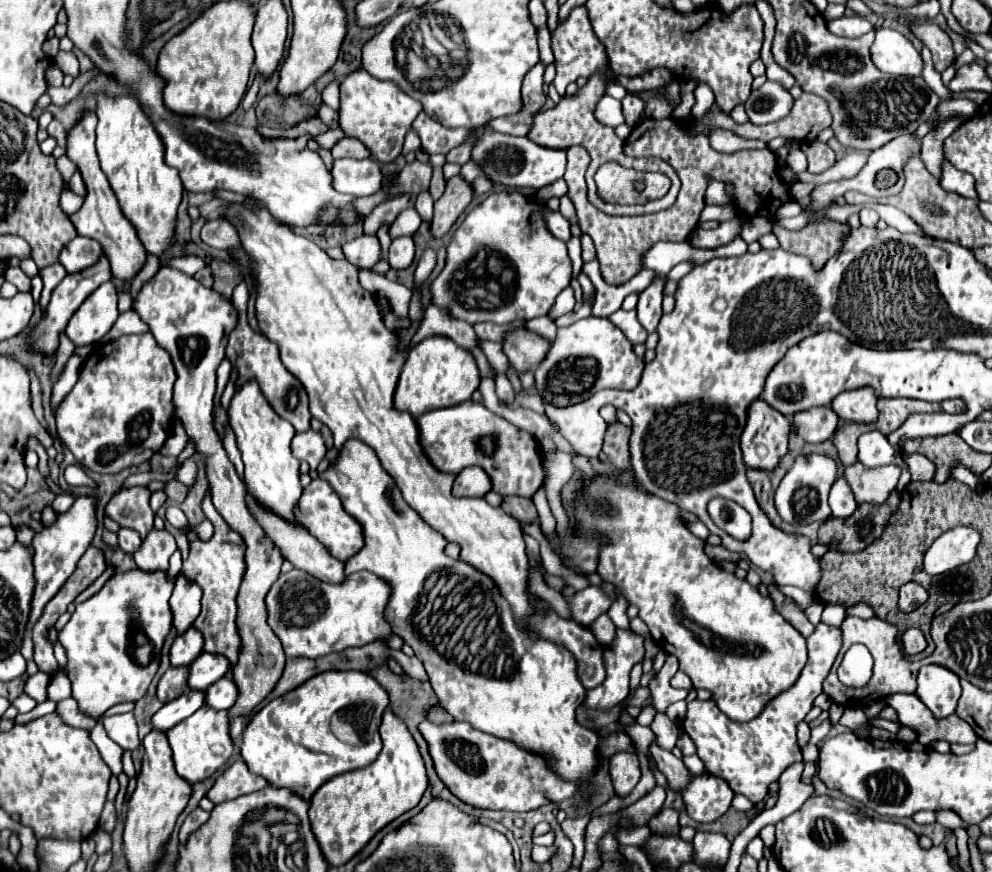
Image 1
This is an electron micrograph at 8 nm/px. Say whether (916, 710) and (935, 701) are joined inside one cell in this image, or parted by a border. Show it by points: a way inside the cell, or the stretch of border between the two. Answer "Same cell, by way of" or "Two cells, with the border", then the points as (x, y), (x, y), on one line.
Two cells, with the border (915, 693), (915, 696), (929, 708), (935, 718), (948, 718), (956, 713)

